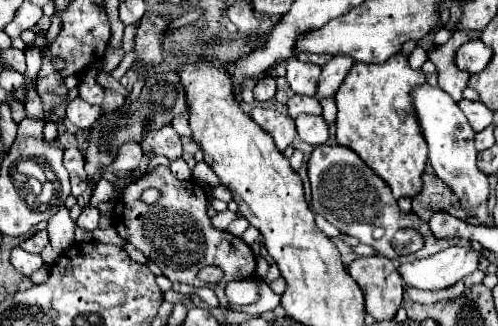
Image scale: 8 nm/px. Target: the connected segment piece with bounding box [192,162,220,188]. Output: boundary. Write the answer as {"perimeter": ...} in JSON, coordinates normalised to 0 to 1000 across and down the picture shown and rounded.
{"perimeter":[[[398,497],[394,515],[386,521],[386,534],[390,534],[398,552],[406,552],[410,564],[418,564],[422,577],[442,571],[442,546],[422,521],[422,509],[414,509],[414,497]]]}

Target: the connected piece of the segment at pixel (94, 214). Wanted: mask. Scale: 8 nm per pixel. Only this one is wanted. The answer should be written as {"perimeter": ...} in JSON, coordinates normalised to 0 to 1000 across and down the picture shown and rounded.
{"perimeter":[[[173,632],[173,638],[165,644],[165,656],[161,656],[161,669],[157,669],[153,687],[165,693],[165,699],[173,699],[173,706],[189,706],[189,699],[197,699],[197,675],[201,675],[197,638]]]}

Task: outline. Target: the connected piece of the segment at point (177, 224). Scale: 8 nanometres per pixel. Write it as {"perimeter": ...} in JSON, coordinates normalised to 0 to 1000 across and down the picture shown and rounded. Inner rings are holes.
{"perimeter":[[[333,509],[309,515],[301,534],[277,552],[265,552],[249,577],[245,601],[233,620],[225,687],[253,742],[265,742],[293,791],[309,798],[337,859],[382,871],[382,877],[426,883],[438,902],[438,926],[446,945],[458,939],[458,920],[450,908],[454,871],[462,859],[506,853],[514,834],[514,791],[502,755],[478,724],[434,706],[426,693],[414,656],[410,577],[382,552],[357,552]],[[293,577],[317,577],[325,589],[325,607],[313,626],[281,620],[281,595]],[[410,816],[438,816],[450,834],[446,859],[434,871],[402,865],[394,847]]]}

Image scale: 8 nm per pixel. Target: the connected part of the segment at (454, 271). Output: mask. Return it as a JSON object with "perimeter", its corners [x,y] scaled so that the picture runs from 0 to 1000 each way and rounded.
{"perimeter":[[[908,755],[871,785],[843,791],[799,822],[811,877],[843,890],[884,890],[912,877],[960,816],[964,773],[952,761]]]}

